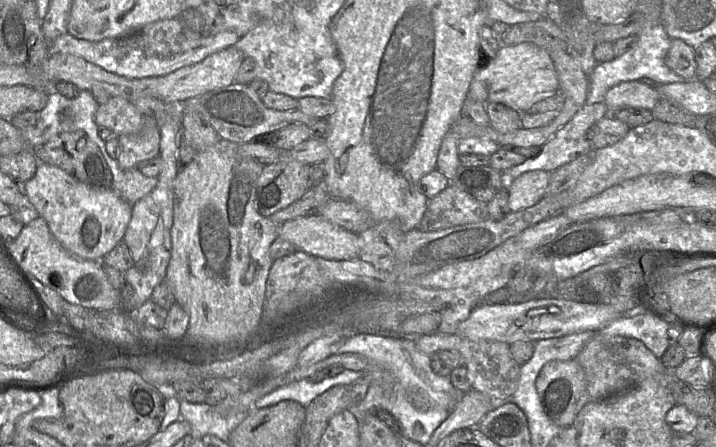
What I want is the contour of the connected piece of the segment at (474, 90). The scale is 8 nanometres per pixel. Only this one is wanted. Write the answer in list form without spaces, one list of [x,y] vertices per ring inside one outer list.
[[[530,42],[500,46],[493,59],[483,55],[478,68],[467,94],[472,100],[499,103],[524,113],[540,99],[559,93],[558,75],[552,59],[545,49]]]

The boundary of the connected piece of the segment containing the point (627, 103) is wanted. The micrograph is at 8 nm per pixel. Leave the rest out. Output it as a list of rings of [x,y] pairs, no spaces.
[[[639,80],[625,81],[611,87],[605,96],[609,113],[622,107],[635,107],[652,110],[660,101],[661,95],[656,84],[646,84]]]

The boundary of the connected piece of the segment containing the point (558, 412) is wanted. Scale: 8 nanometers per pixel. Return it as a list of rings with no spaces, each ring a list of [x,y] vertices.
[[[575,359],[548,362],[537,377],[536,388],[546,415],[561,428],[569,427],[590,400],[584,370]]]

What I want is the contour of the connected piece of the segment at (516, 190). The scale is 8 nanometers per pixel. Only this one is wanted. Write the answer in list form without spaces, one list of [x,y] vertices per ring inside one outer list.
[[[532,170],[506,182],[510,211],[518,211],[535,205],[545,195],[550,173]]]

